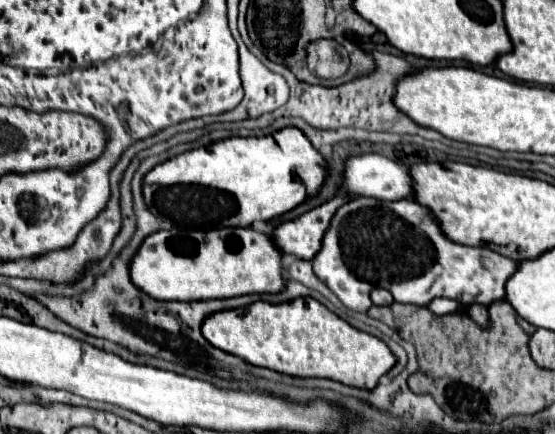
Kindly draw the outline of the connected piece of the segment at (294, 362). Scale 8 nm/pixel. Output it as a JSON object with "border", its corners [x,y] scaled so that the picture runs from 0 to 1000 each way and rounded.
{"border":[[[539,684],[517,698],[459,694],[445,707],[391,717],[369,730],[362,763],[366,763],[366,776],[384,800],[405,813],[427,818],[452,841],[481,846],[481,850],[532,864],[532,869],[586,869],[586,873],[600,873],[600,878],[611,878],[632,892],[650,892],[650,896],[672,896],[683,869],[694,864],[712,841],[712,818],[701,809],[701,800],[686,781],[632,753],[629,744],[622,744],[614,730],[596,721],[586,703],[578,703],[564,684]]]}

